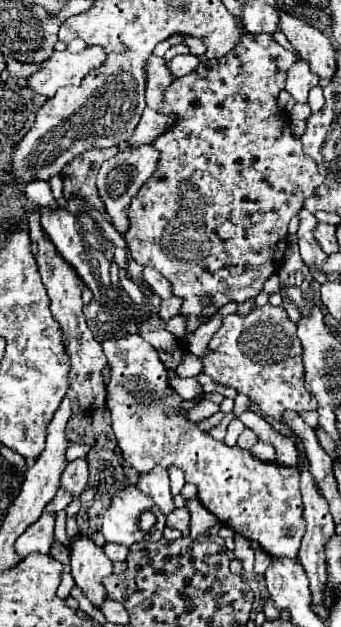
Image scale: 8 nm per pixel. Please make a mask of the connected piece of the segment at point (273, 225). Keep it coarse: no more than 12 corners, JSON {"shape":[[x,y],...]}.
{"shape":[[242,35],[176,79],[132,259],[188,331],[262,291],[322,183]]}

